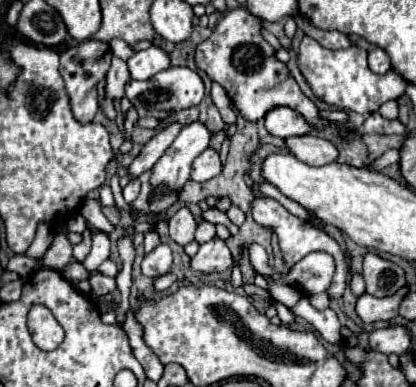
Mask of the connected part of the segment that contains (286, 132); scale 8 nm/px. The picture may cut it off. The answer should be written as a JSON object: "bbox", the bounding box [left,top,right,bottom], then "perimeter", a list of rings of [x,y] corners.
{"bbox":[266,106,314,138],"perimeter":[[[280,106],[266,114],[266,130],[278,138],[292,138],[310,134],[314,126],[310,126],[310,122],[306,122],[306,118],[296,110]]]}

